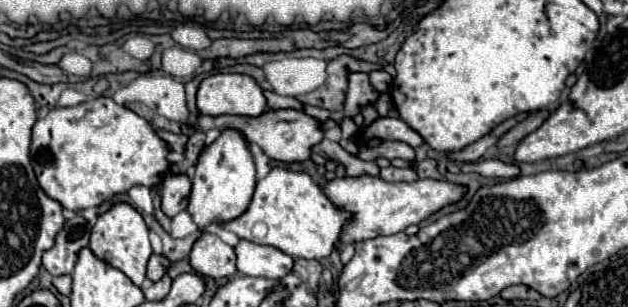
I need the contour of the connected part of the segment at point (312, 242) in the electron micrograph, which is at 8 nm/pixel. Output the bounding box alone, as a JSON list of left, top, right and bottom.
[221,166,349,260]

